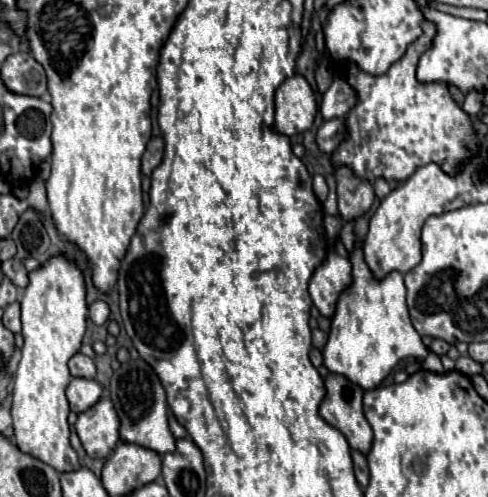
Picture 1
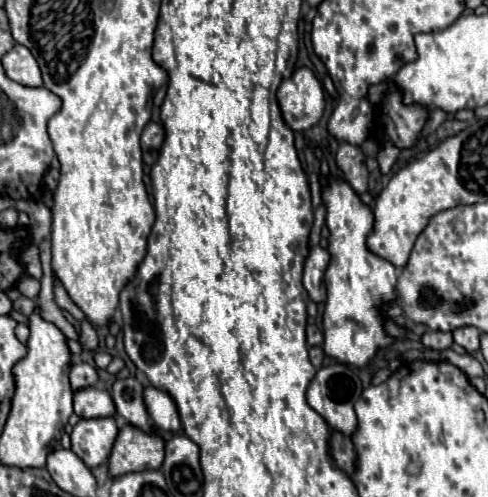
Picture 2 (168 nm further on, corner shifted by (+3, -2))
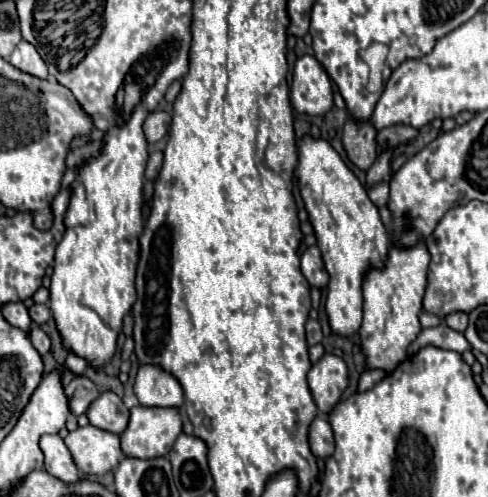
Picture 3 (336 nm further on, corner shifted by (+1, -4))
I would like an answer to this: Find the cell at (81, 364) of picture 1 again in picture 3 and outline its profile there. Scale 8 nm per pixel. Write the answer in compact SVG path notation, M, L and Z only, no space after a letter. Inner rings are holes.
M85 375L75 377L75 379L65 387L65 393L69 395L69 407L71 407L71 413L73 413L73 415L85 413L87 407L91 405L91 401L99 397L97 385L95 385L89 377L85 377Z

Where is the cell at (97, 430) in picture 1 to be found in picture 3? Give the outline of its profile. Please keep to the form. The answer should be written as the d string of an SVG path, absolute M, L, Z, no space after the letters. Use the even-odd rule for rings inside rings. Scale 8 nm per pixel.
M93 425L71 431L65 445L75 459L75 465L89 475L103 475L123 459L119 435Z

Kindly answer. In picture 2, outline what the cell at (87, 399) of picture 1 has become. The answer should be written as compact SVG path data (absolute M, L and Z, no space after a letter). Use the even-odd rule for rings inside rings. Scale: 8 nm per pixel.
M89 387L81 389L73 395L75 413L85 419L97 419L97 417L115 417L115 405L109 395L109 391L101 387Z

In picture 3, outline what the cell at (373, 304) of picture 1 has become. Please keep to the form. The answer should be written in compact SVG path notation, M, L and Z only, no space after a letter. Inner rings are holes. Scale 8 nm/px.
M305 137L299 143L299 167L295 173L329 273L325 303L329 325L335 335L357 333L363 315L363 279L371 269L383 269L387 265L391 247L389 233L381 223L377 207L367 197L365 187L327 141Z

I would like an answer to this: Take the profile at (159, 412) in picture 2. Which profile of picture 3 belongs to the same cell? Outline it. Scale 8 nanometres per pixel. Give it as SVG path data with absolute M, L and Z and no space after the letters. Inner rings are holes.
M155 365L139 367L135 395L143 407L183 407L183 389L179 381Z

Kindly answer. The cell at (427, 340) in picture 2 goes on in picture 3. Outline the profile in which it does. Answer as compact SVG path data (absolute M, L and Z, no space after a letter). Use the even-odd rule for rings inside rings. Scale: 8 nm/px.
M443 321L439 323L439 327L423 329L419 333L419 337L415 339L415 343L411 343L409 355L415 355L415 351L419 351L427 345L433 345L433 347L439 347L439 349L449 349L449 351L455 351L455 353L463 353L465 349L469 349L467 339L461 333L447 327L447 323L443 323Z

